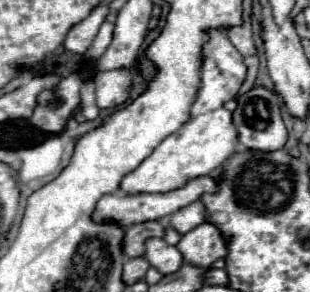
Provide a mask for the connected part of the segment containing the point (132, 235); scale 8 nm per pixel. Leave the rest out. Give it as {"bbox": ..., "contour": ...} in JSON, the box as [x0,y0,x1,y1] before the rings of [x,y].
{"bbox":[124,221,164,257],"contour":[[[160,221],[136,223],[128,227],[124,239],[126,257],[142,257],[146,253],[146,241],[152,237],[164,237],[164,225]]]}

